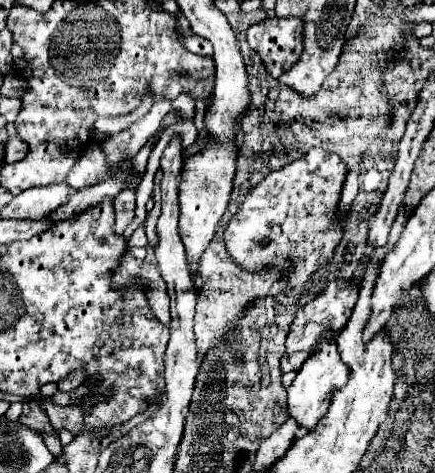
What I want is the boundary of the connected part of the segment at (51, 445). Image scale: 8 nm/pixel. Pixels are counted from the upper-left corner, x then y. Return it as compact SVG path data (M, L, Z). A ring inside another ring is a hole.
M43 433L41 437L43 437L47 449L53 453L53 457L61 457L63 447L61 447L61 443L59 443L59 437L57 437L57 435L51 435L51 433Z

